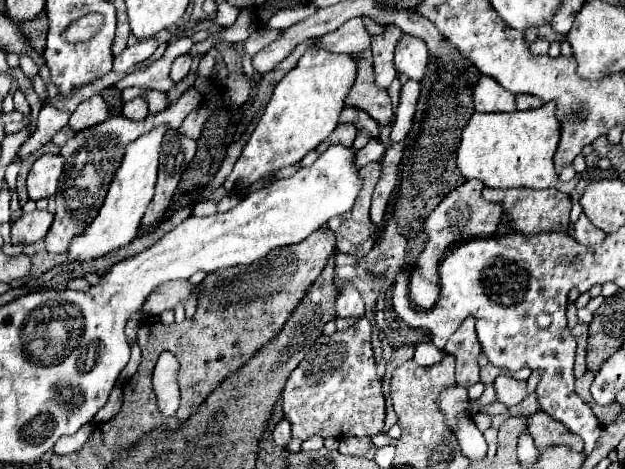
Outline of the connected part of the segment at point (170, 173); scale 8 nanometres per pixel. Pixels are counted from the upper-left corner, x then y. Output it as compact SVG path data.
M170 129L162 141L160 151L160 169L158 169L158 183L154 199L148 205L148 211L142 217L142 229L156 227L166 215L166 209L170 207L172 195L178 187L178 181L182 177L182 171L188 167L196 153L196 141L186 139L178 131Z

